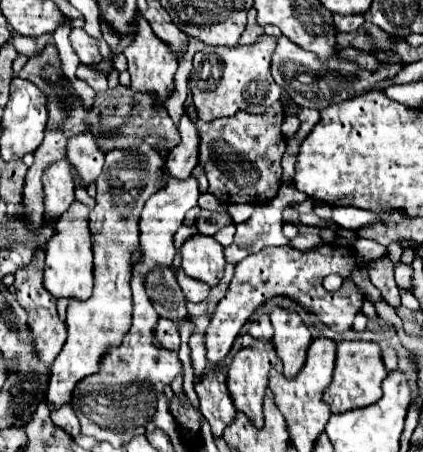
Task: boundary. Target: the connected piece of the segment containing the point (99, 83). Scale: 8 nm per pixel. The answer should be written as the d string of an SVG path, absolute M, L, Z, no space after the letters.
M81 63L76 70L76 76L85 81L96 92L103 92L108 89L107 77L89 65Z

